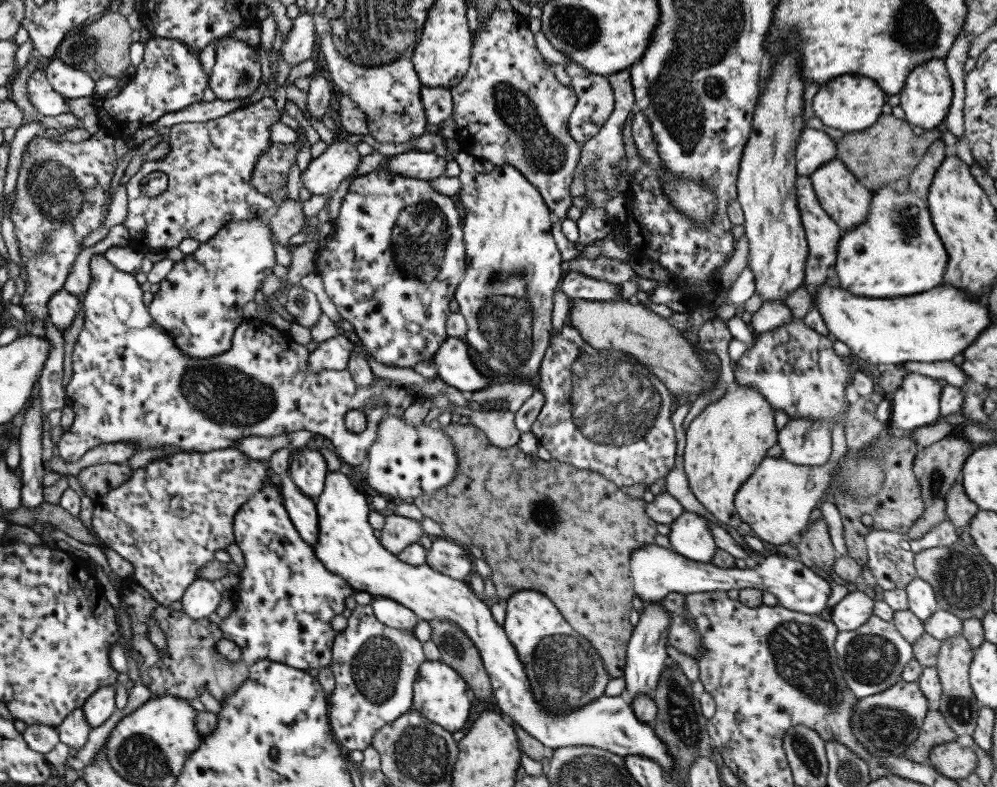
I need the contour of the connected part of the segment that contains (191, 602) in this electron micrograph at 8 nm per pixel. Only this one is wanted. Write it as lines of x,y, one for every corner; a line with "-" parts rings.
196,578
180,596
181,610
189,618
207,618
219,604
221,585
209,580

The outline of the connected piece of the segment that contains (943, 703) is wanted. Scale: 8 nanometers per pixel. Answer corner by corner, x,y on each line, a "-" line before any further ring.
961,634
950,636
940,641
939,652
936,658
934,670
937,672
941,684
941,695
937,711
945,719
947,726
960,739
971,738
975,728
979,708
975,696
969,685
969,663
972,659
972,648

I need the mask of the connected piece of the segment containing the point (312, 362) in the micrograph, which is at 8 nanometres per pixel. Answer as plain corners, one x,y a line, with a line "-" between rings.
337,333
333,338
317,344
308,354
306,368
310,372
343,370
347,366
347,359
350,357
351,351
361,354
356,345

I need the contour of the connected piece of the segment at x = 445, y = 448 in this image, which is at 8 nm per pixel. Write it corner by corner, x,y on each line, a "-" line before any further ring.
384,414
377,427
376,439
367,451
367,458
361,470
365,482
378,496
395,499
413,498
422,500
445,486
457,472
453,445
442,429
427,425
405,425
402,414

